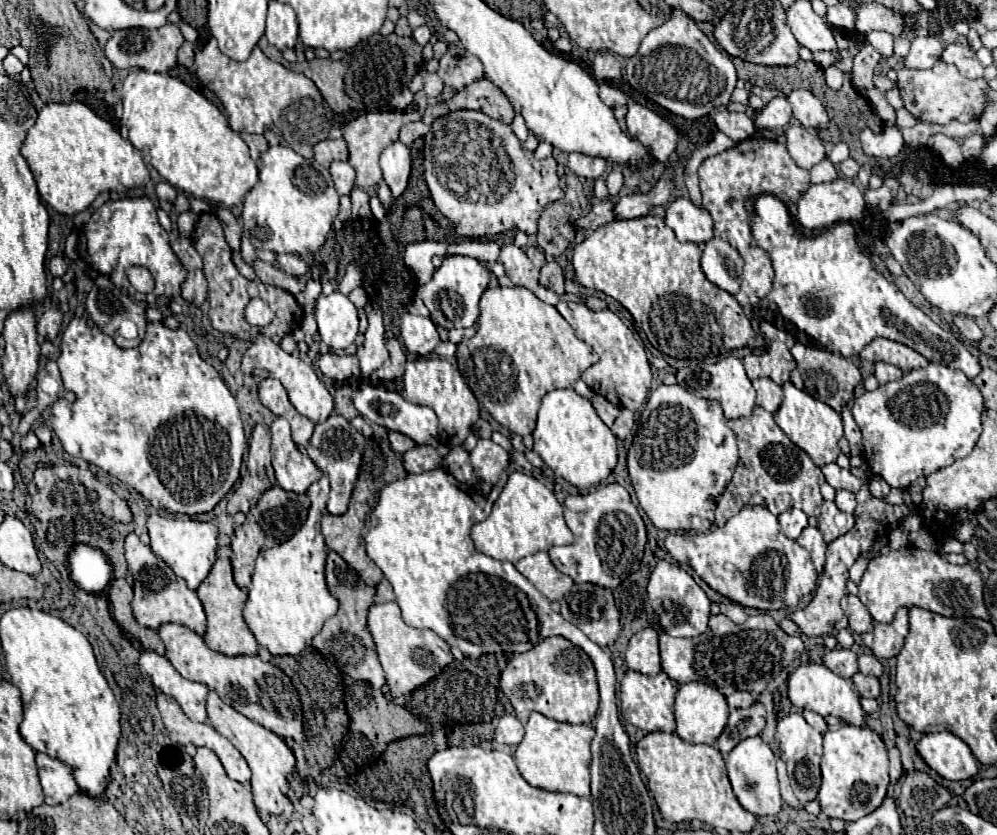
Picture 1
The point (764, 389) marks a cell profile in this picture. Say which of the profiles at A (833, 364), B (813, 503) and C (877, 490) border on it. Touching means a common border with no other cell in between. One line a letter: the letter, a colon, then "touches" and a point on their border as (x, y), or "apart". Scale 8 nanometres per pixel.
A: apart
B: touches (764, 409)
C: apart

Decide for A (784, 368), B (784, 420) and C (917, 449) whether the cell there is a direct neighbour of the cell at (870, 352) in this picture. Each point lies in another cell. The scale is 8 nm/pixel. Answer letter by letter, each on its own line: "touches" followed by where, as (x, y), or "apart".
A: apart
B: apart
C: touches (916, 368)

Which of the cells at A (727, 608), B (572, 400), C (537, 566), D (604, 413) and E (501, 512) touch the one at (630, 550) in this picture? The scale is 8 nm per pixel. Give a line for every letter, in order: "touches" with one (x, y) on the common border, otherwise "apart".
A: apart
B: touches (592, 488)
C: touches (558, 569)
D: apart
E: touches (567, 526)

